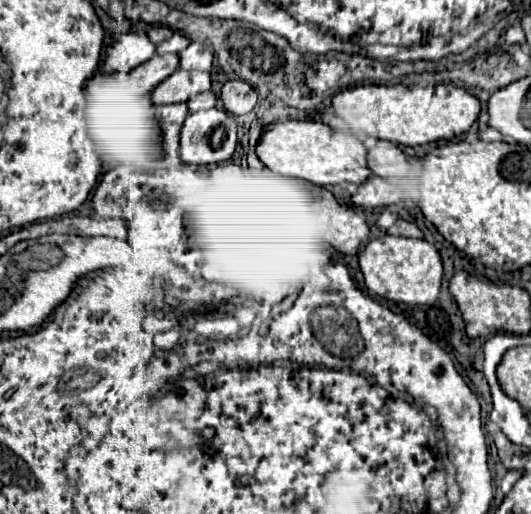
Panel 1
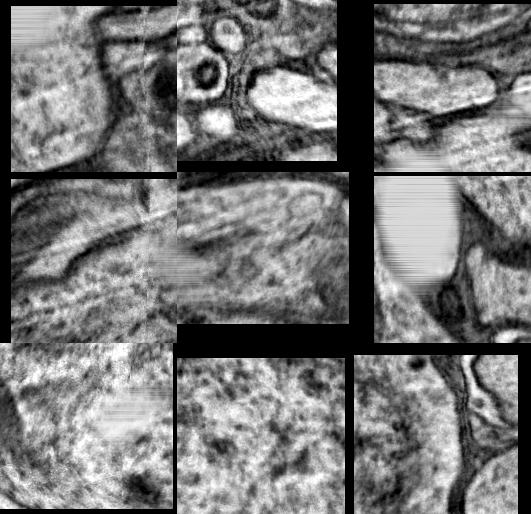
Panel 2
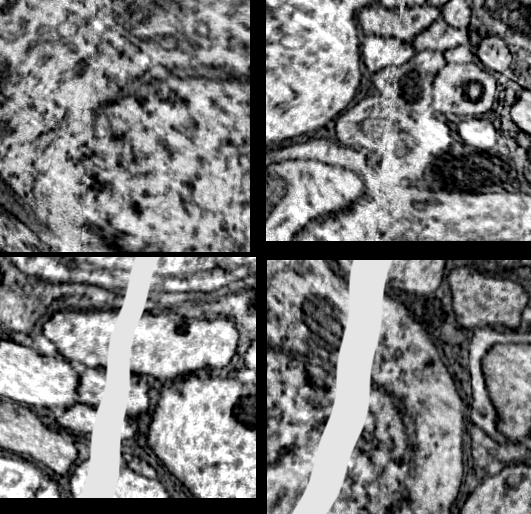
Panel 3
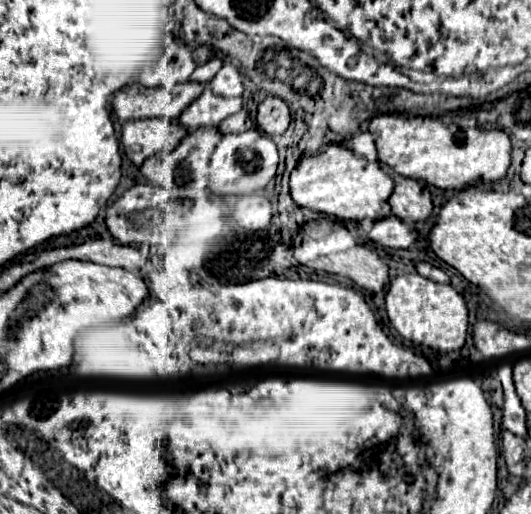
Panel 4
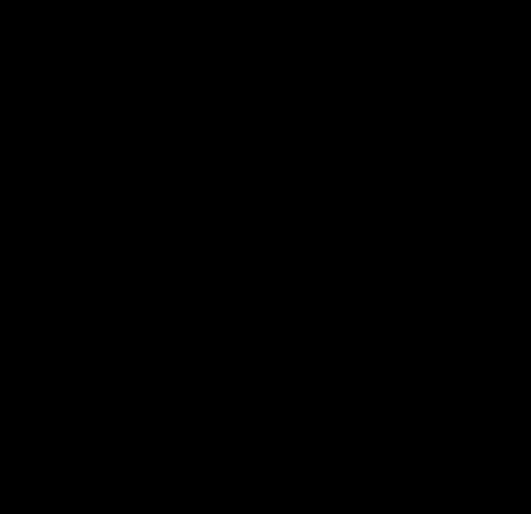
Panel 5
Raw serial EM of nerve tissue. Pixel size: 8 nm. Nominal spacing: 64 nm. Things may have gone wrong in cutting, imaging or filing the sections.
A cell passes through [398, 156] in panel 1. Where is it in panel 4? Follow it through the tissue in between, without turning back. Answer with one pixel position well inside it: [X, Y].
[412, 203]

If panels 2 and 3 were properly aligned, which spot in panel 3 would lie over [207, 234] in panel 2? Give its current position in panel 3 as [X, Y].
[462, 235]

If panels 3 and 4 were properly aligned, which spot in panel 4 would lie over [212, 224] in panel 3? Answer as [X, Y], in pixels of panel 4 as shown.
[269, 506]

